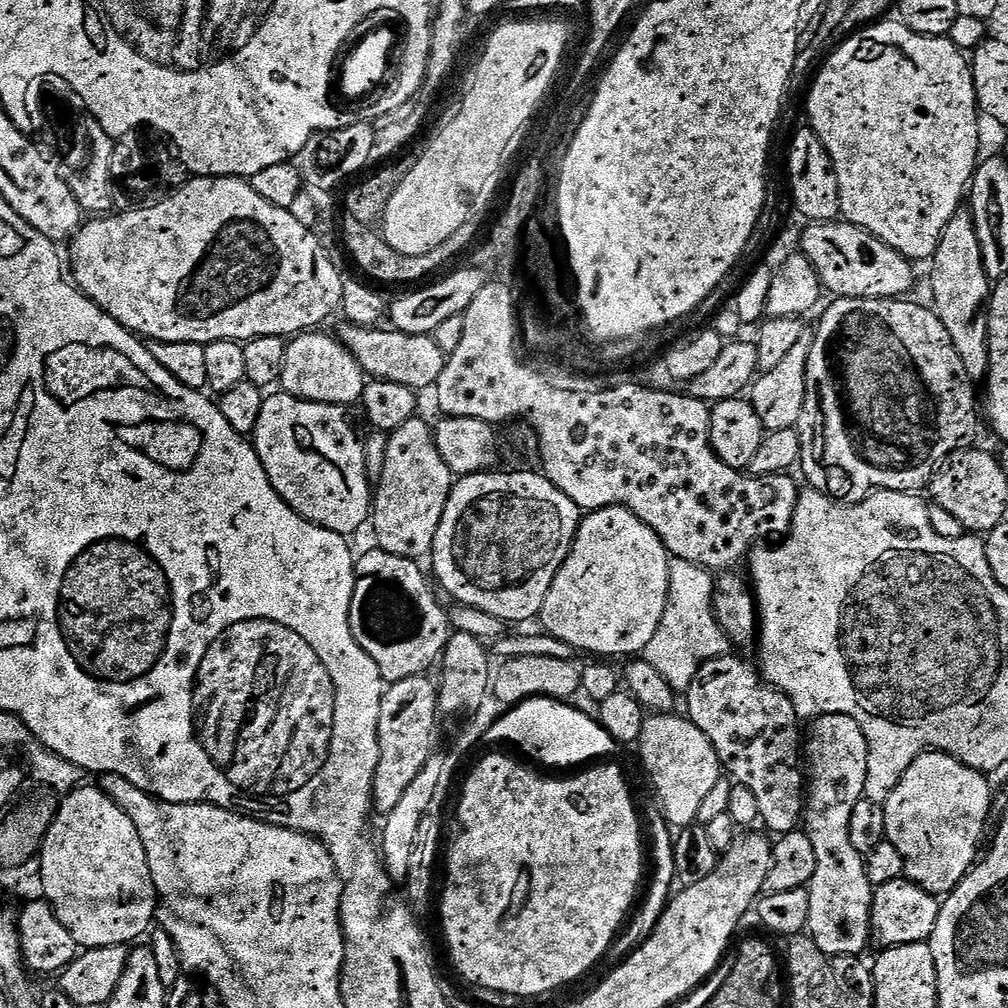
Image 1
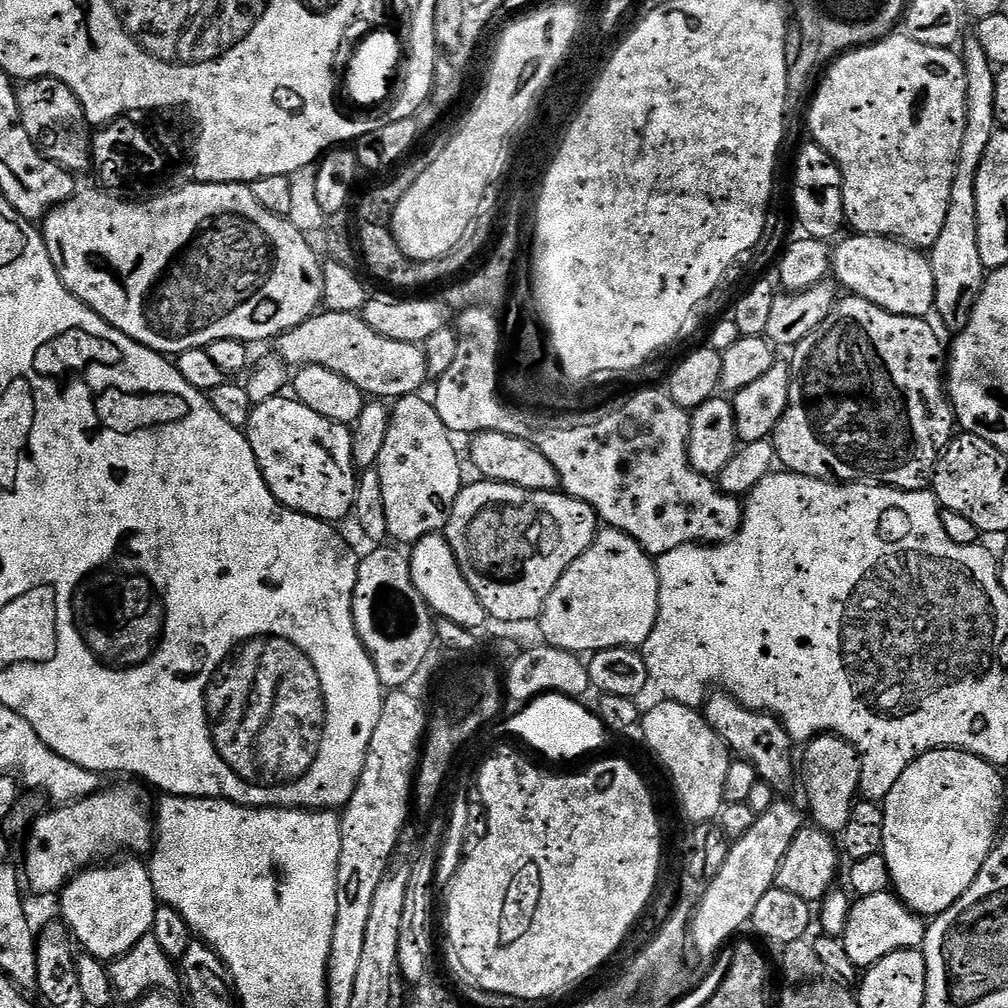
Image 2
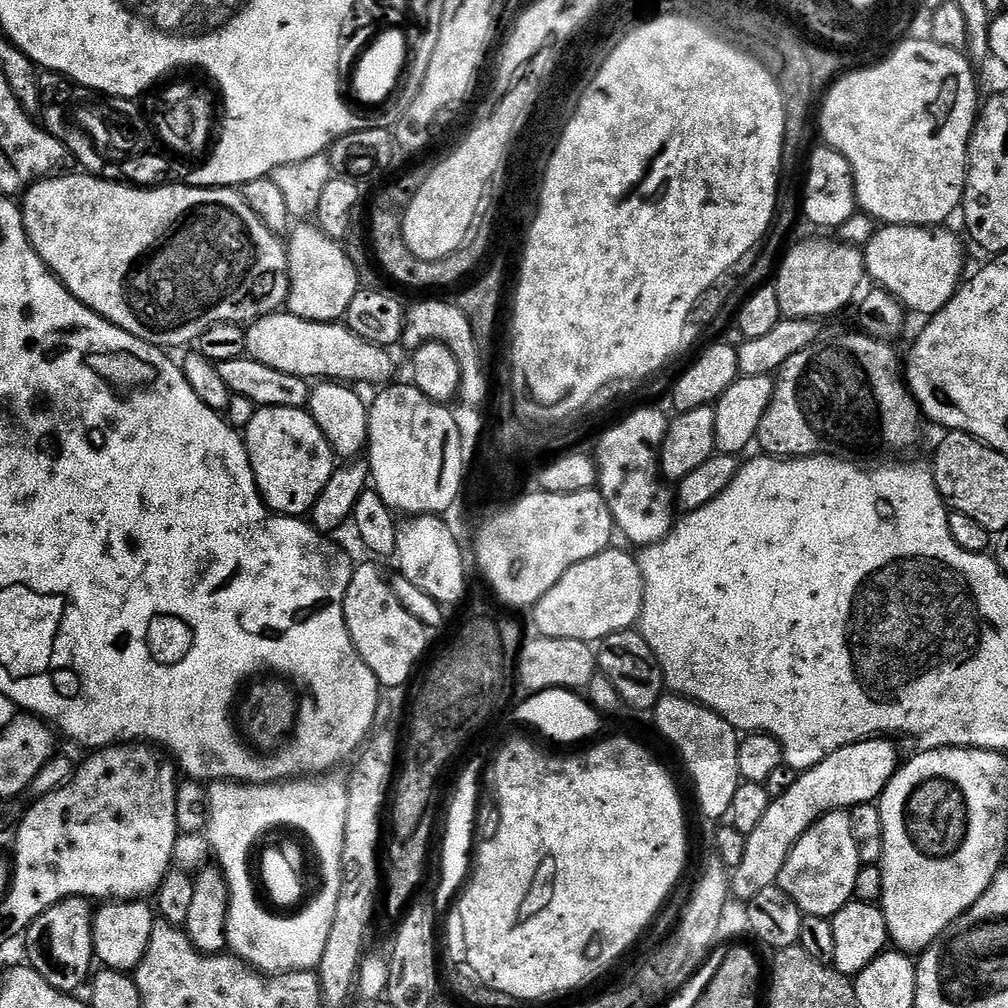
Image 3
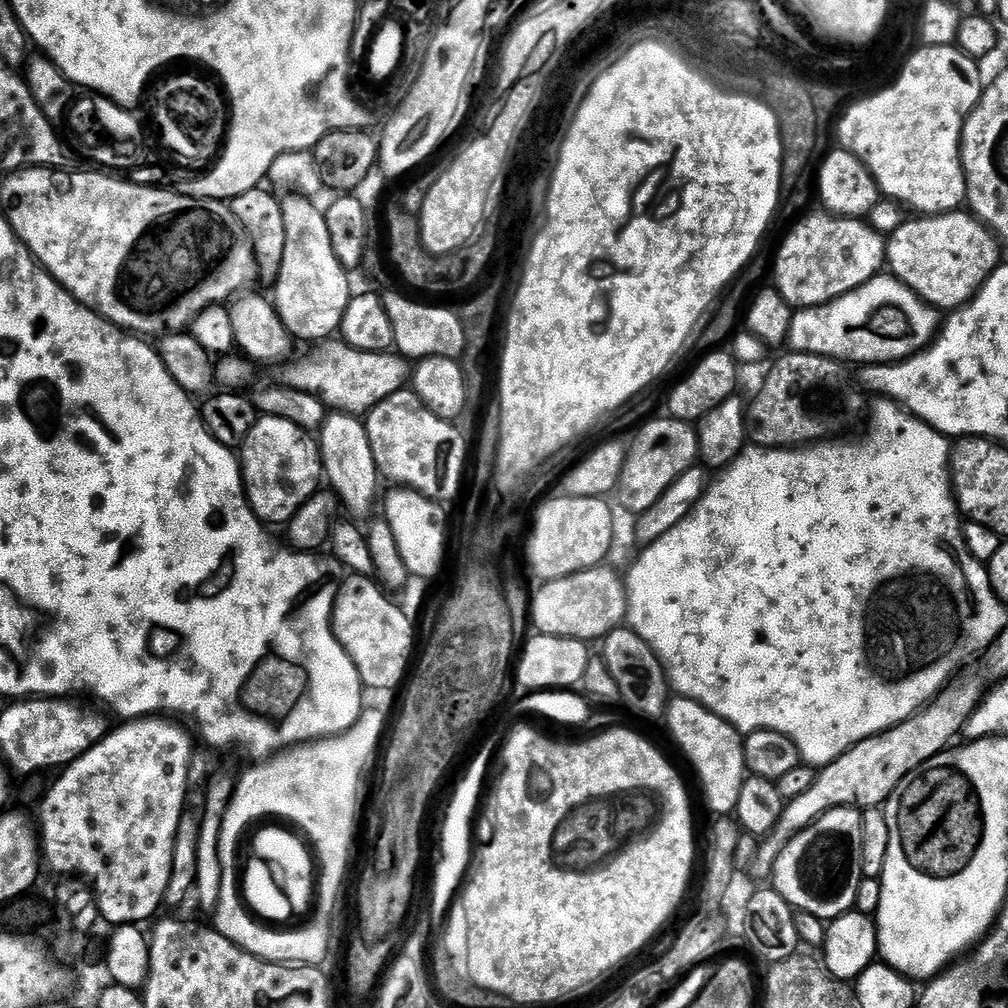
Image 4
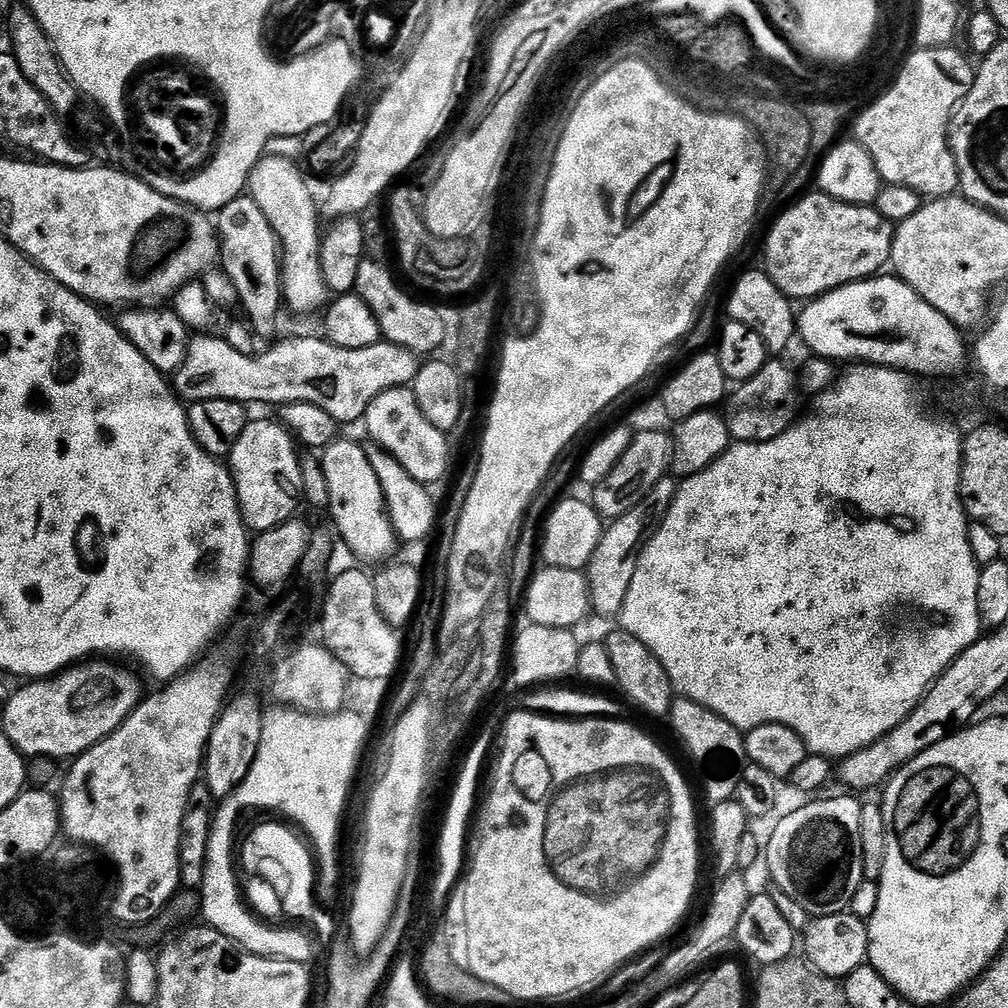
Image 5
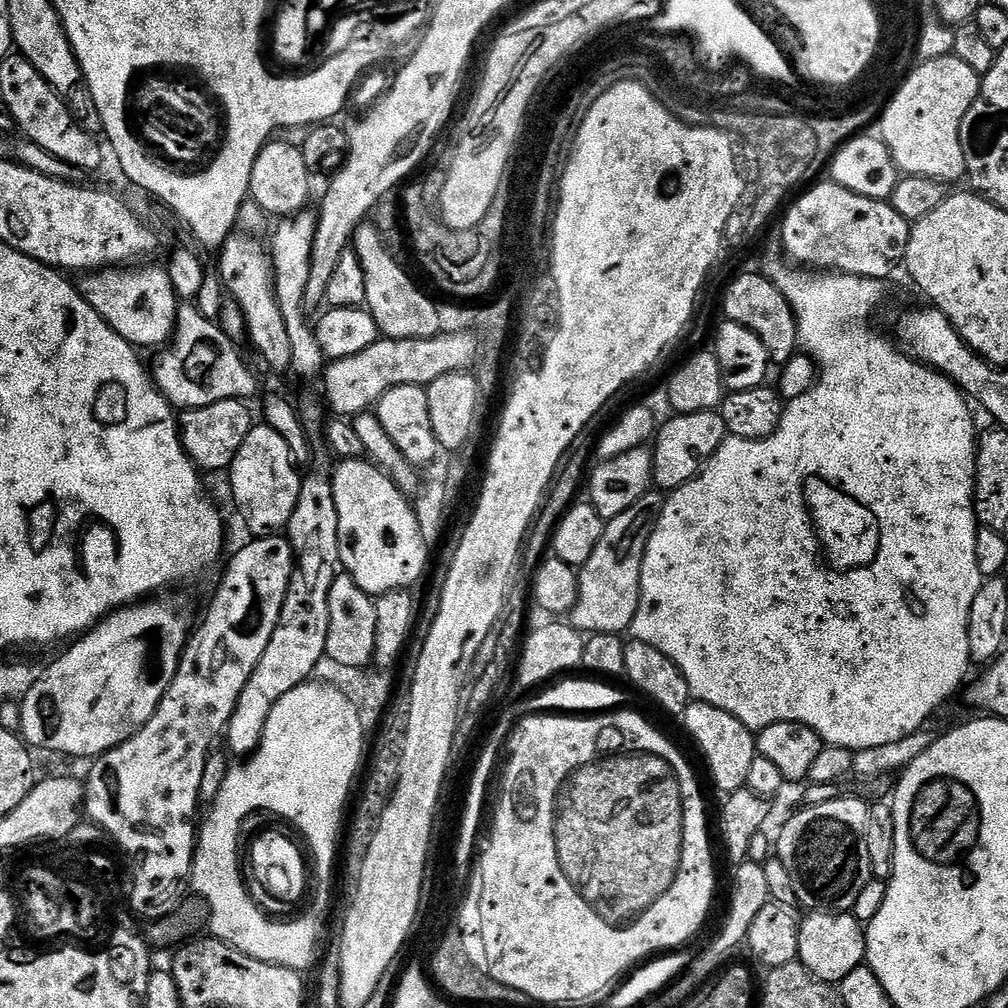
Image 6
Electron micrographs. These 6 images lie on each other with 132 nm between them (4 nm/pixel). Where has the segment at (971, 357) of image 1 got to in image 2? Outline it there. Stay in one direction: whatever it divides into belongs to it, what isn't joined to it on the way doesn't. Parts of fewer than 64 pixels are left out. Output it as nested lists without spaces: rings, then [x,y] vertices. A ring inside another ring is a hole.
[[[976,38],[963,41],[964,73],[966,74],[966,102],[968,113],[966,114],[966,130],[962,134],[962,150],[960,160],[956,164],[954,174],[954,186],[950,190],[950,206],[946,210],[946,222],[942,222],[942,234],[938,234],[936,241],[930,249],[930,259],[934,270],[934,284],[936,286],[935,315],[940,315],[940,320],[949,328],[952,334],[964,329],[964,323],[972,315],[976,300],[984,289],[986,269],[982,262],[982,254],[978,254],[978,198],[976,197],[976,179],[978,178],[978,166],[982,166],[982,154],[986,154],[986,146],[990,146],[990,138],[998,131],[996,118],[996,73],[990,57]]]

